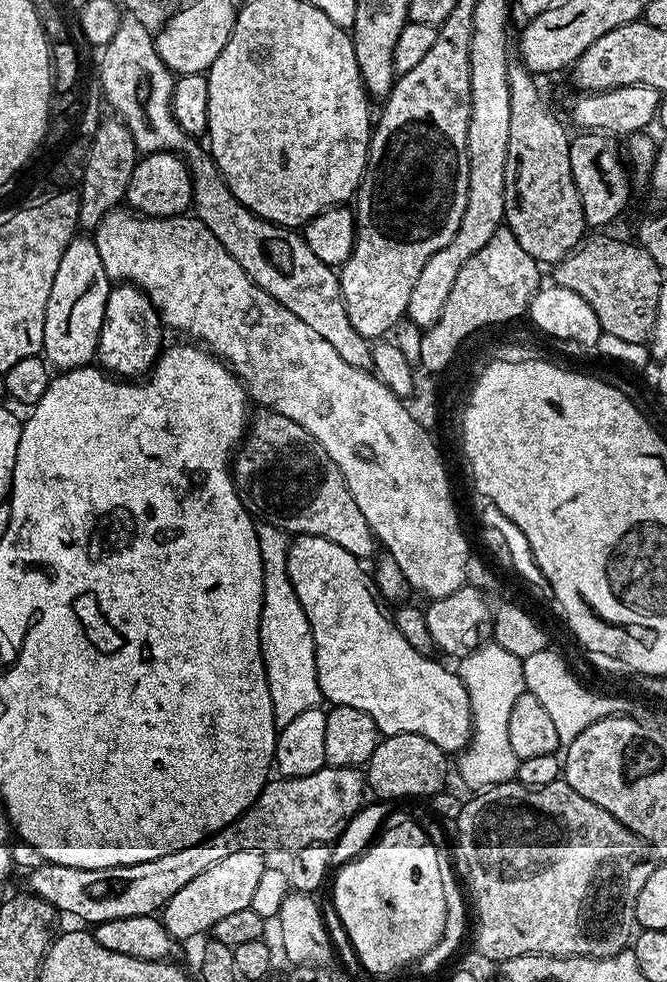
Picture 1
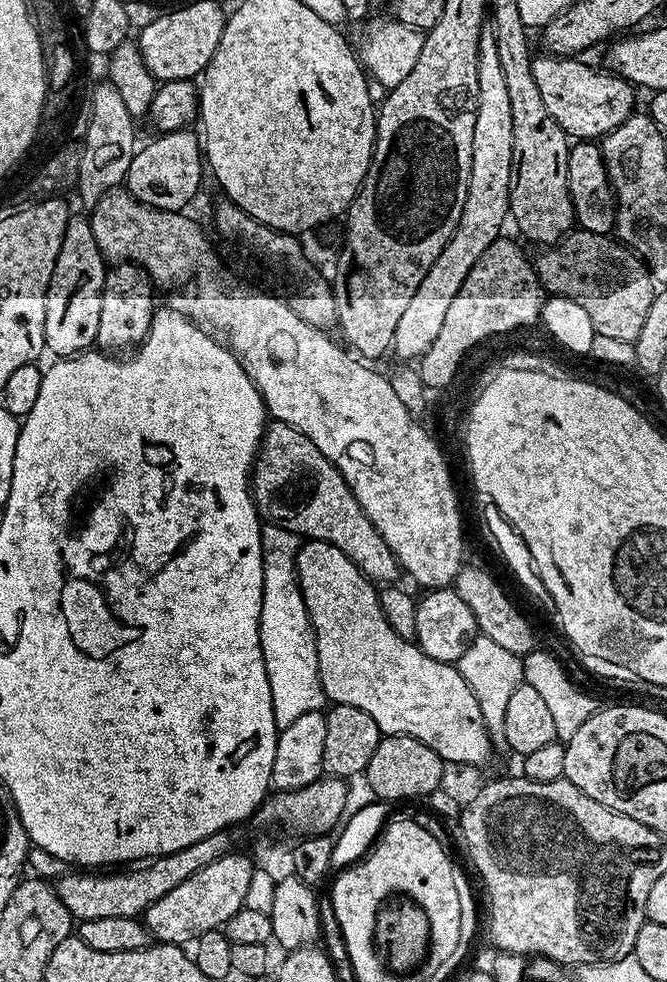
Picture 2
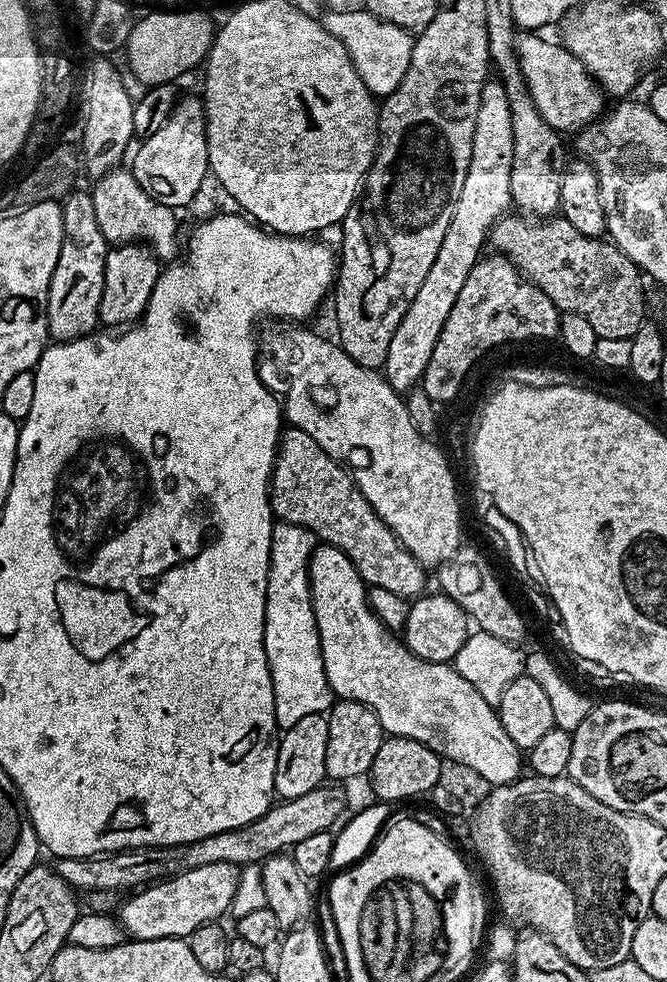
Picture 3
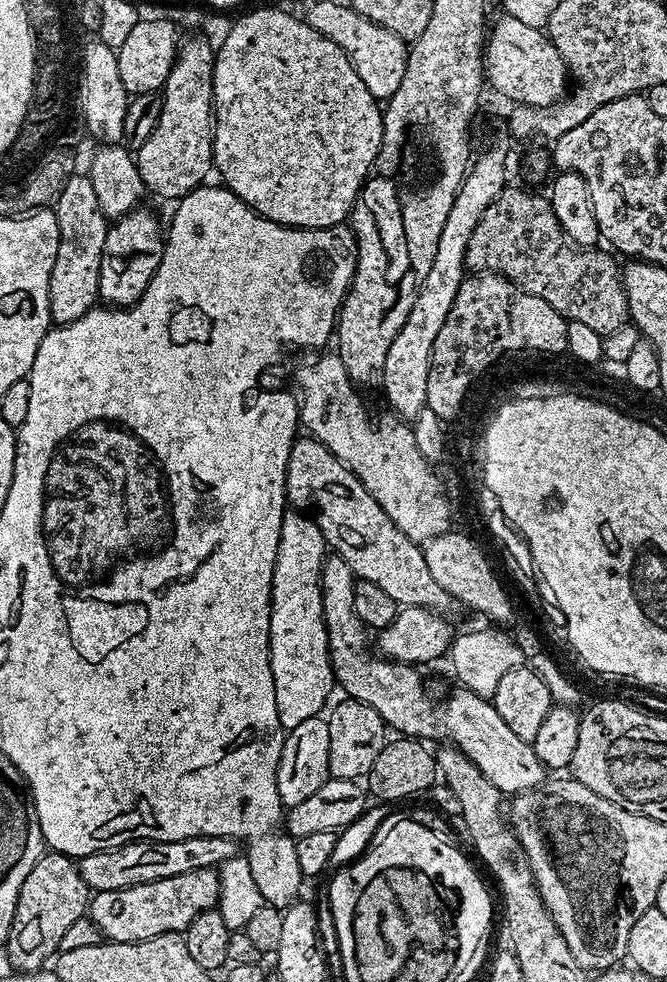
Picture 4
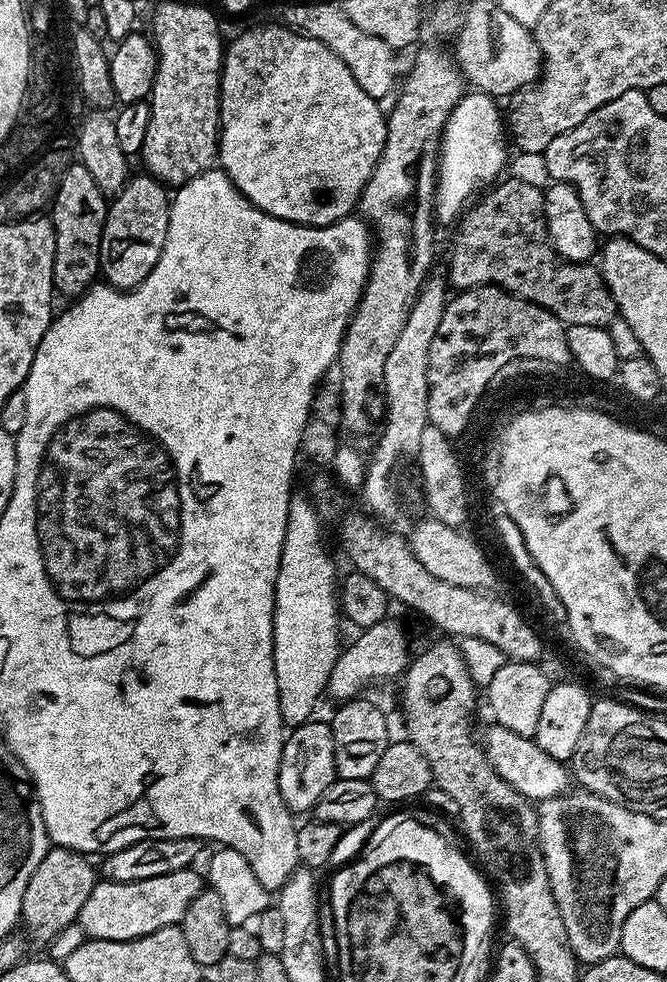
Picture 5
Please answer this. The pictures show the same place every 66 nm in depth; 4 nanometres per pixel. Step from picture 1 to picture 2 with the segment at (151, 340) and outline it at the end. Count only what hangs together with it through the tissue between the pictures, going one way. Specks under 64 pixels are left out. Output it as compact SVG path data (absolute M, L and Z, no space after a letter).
M116 262L105 271L102 310L98 314L98 334L95 343L97 349L108 354L120 354L125 350L135 349L147 338L154 311L152 291L152 277L139 264Z

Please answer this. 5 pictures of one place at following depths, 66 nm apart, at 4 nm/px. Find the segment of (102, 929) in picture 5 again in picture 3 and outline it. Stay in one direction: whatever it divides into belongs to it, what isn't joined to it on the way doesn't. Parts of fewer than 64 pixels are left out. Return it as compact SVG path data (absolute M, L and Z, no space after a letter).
M213 862L149 883L133 891L129 895L132 897L121 906L120 912L118 911L120 924L134 940L157 940L171 936L187 938L204 924L219 921L220 915L231 909L240 871L237 865Z

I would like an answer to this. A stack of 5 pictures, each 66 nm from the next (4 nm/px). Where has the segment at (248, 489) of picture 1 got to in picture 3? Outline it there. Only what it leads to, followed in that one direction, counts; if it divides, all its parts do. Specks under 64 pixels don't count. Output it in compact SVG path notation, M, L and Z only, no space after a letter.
M291 426L283 429L280 442L276 450L276 461L272 467L272 480L268 484L268 497L272 503L272 514L277 521L302 526L316 535L317 541L334 546L354 562L358 574L363 578L368 588L382 586L382 590L391 590L405 598L415 598L425 591L424 575L426 569L419 564L412 555L400 545L399 538L393 534L388 526L374 514L374 510L366 502L366 498L352 481L352 473L326 454L310 434L301 428Z

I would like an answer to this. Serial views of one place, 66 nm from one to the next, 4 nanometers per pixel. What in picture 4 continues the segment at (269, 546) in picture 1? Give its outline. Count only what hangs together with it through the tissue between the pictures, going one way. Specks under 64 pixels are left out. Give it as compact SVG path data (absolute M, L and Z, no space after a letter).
M295 510L285 511L272 575L272 609L268 635L278 722L285 730L306 722L306 718L321 715L329 703L328 695L334 689L320 589L320 571L328 551L322 530L318 530L309 516Z

